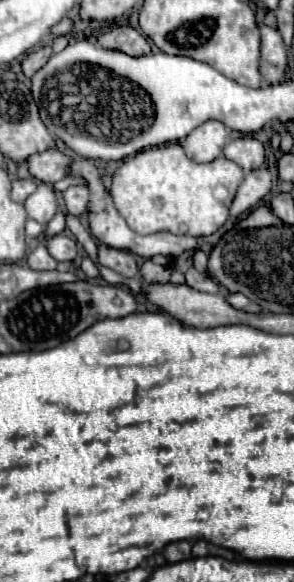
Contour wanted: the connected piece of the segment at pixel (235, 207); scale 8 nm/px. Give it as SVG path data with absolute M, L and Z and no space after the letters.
M265 166L261 170L251 170L249 174L245 174L231 204L231 212L229 212L231 218L239 218L249 208L259 204L261 198L269 194L269 190L271 190L271 172Z

